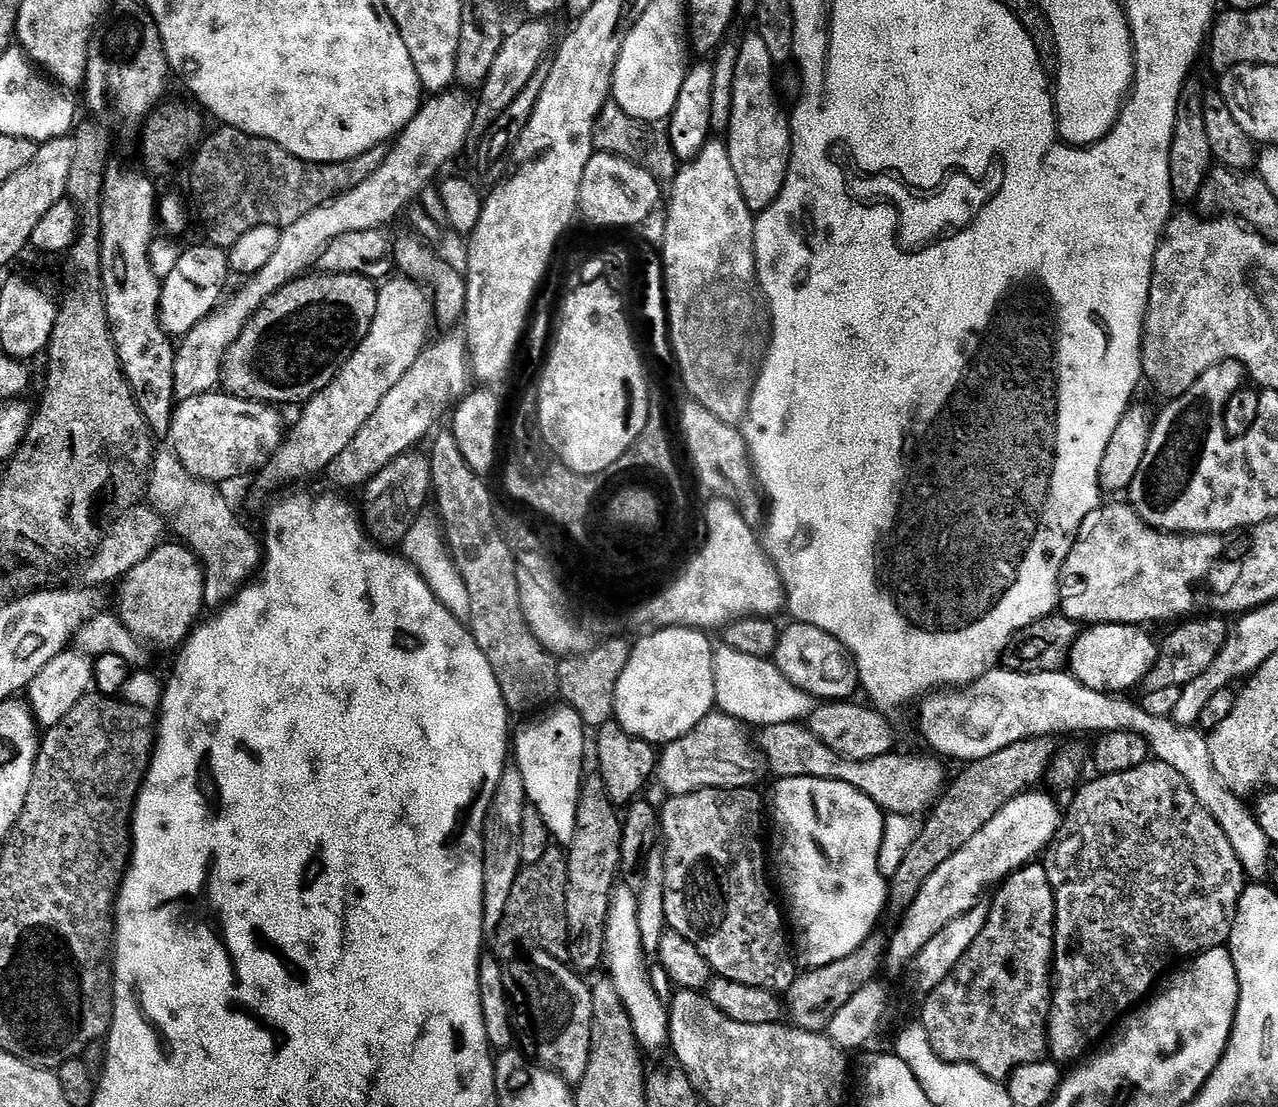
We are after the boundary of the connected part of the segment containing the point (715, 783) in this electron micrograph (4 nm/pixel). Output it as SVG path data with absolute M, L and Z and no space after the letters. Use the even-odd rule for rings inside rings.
M713 711L698 727L690 730L681 740L673 740L659 753L658 784L666 793L681 796L698 788L727 788L732 776L732 767L740 772L752 772L756 768L757 753L748 745L745 725L735 716Z

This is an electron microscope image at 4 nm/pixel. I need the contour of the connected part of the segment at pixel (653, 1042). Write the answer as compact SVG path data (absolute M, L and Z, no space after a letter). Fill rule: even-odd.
M621 883L612 893L612 904L608 910L608 925L604 927L604 950L606 966L612 971L611 979L617 982L623 994L624 1005L628 1007L634 1033L639 1045L646 1051L654 1052L670 1040L669 1009L661 994L651 982L648 970L644 970L646 953L642 944L642 934L639 933L638 914L639 898L635 887Z

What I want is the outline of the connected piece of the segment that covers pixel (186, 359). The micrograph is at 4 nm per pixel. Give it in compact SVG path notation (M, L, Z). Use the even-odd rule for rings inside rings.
M244 292L236 296L228 305L217 307L196 329L179 341L175 349L176 361L172 375L171 391L176 392L177 401L215 393L221 386L220 375L224 372L224 355L229 355L230 349L239 341L248 327L249 320L260 311L262 296L256 292ZM225 307L225 308L224 308ZM229 347L229 348L228 348ZM204 380L204 384L202 383Z

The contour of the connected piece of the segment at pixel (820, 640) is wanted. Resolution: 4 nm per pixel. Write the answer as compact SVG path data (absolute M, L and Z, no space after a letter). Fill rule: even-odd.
M792 622L789 623L789 628L779 633L779 640L777 642L777 650L774 655L774 663L776 669L782 673L788 679L788 681L793 684L796 688L802 688L805 692L811 694L813 697L819 698L821 701L824 702L831 702L833 700L846 700L849 699L853 694L852 691L857 691L858 688L858 677L856 674L856 662L852 659L852 655L848 652L848 649L845 648L842 642L838 642L831 636L830 634L826 634L822 630L818 630L818 626L814 626L813 624L801 624L799 622Z

